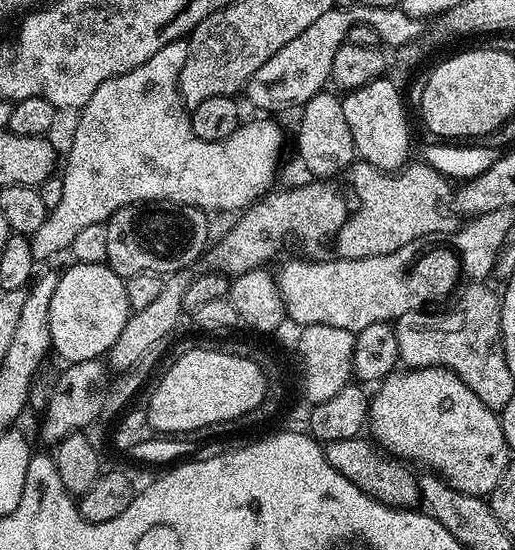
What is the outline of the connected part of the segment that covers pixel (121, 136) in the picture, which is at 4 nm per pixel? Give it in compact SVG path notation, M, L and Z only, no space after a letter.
M181 40L168 43L160 47L152 59L140 63L140 67L100 83L92 99L88 99L88 103L82 106L76 137L70 153L65 154L64 168L60 173L64 196L55 209L49 210L40 231L30 237L35 262L42 263L57 253L65 254L72 239L76 239L80 231L109 221L113 213L126 205L194 205L197 209L237 214L249 209L271 192L270 184L282 161L282 129L274 122L277 120L247 120L238 126L233 137L223 141L200 139L196 131L192 131L188 106L176 84L176 71L184 67L184 59L188 59L187 42Z

